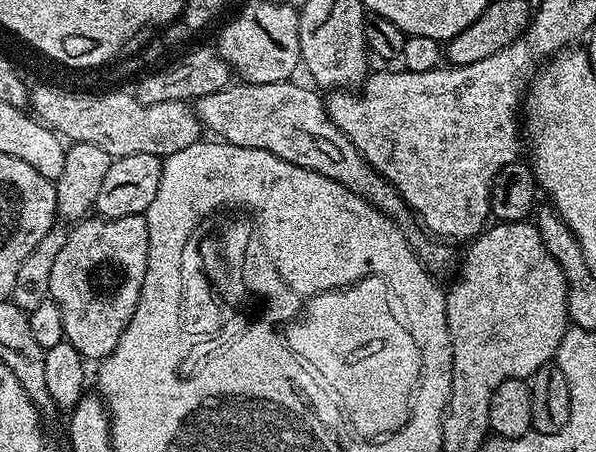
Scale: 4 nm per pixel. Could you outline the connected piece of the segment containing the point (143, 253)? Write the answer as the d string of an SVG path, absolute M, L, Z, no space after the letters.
M142 214L124 218L104 218L88 216L82 222L70 227L65 248L57 255L53 264L53 273L49 275L50 301L61 308L63 337L83 359L102 360L117 348L141 296L141 284L147 271L149 256L149 228L146 217Z

